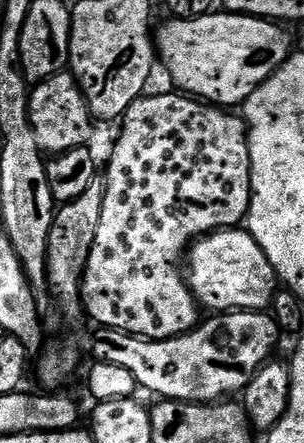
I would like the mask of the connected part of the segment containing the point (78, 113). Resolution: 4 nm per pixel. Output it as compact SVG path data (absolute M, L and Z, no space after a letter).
M68 70L49 79L40 80L29 92L31 125L35 129L35 141L39 141L46 156L56 157L64 151L86 146L93 135L95 120L89 111L81 86Z

